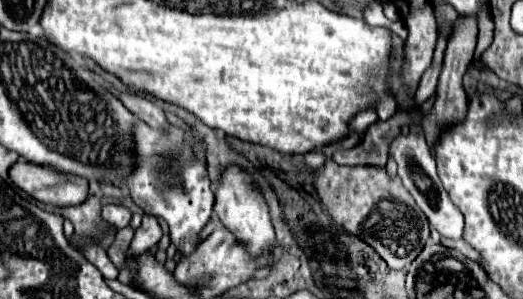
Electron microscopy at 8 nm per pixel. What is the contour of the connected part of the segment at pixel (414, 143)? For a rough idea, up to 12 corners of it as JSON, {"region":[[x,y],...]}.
{"region":[[421,127],[389,151],[403,185],[441,237],[461,239],[449,201]]}

